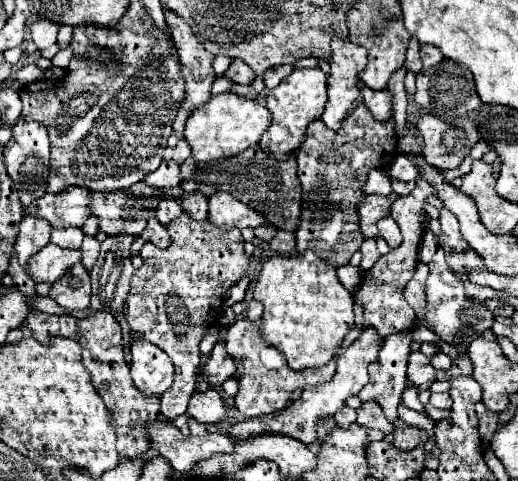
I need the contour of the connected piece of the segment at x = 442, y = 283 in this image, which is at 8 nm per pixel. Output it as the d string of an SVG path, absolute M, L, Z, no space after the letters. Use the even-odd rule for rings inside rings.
M438 248L436 254L432 256L432 260L428 262L430 274L426 280L426 322L430 324L428 328L440 336L442 342L454 346L458 350L458 356L466 356L466 340L484 334L486 330L492 328L494 324L494 314L484 306L484 302L478 302L478 298L470 298L464 292L462 280L450 270L450 266L446 264L444 258L444 250ZM456 334L462 334L462 338L458 340Z

